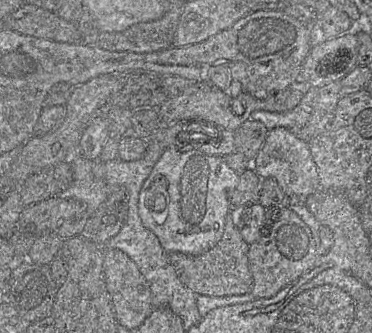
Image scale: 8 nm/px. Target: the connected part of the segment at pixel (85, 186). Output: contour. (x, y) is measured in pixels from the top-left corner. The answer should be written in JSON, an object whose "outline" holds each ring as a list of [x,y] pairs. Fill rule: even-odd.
{"outline":[[[74,156],[71,163],[73,182],[58,196],[84,203],[90,215],[93,215],[109,196],[107,184],[103,180],[94,177],[91,173],[93,163],[102,164],[104,162],[88,160],[82,156]]]}

